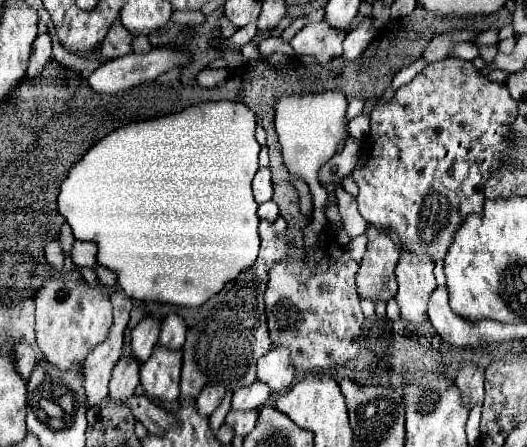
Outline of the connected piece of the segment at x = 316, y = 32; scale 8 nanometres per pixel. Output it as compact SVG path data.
M326 22L306 24L292 40L292 48L296 54L314 56L320 64L326 64L328 60L342 56L342 42L344 36L334 32Z

